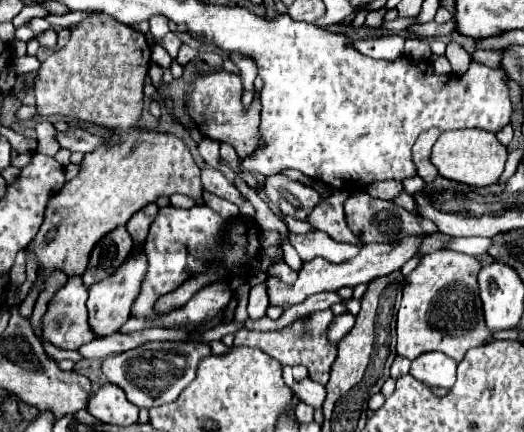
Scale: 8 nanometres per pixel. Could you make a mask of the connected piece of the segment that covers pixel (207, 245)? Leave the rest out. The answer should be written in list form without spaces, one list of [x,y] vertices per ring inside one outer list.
[[[164,206],[158,210],[146,244],[144,244],[144,254],[148,258],[148,270],[142,280],[142,288],[138,298],[132,304],[132,314],[134,318],[148,318],[154,320],[158,312],[154,310],[154,304],[160,296],[174,292],[186,278],[188,278],[188,264],[186,264],[186,254],[194,254],[198,260],[212,260],[214,254],[220,250],[222,236],[226,230],[226,220],[214,212],[208,206],[192,206],[188,210],[176,208],[176,206]]]

